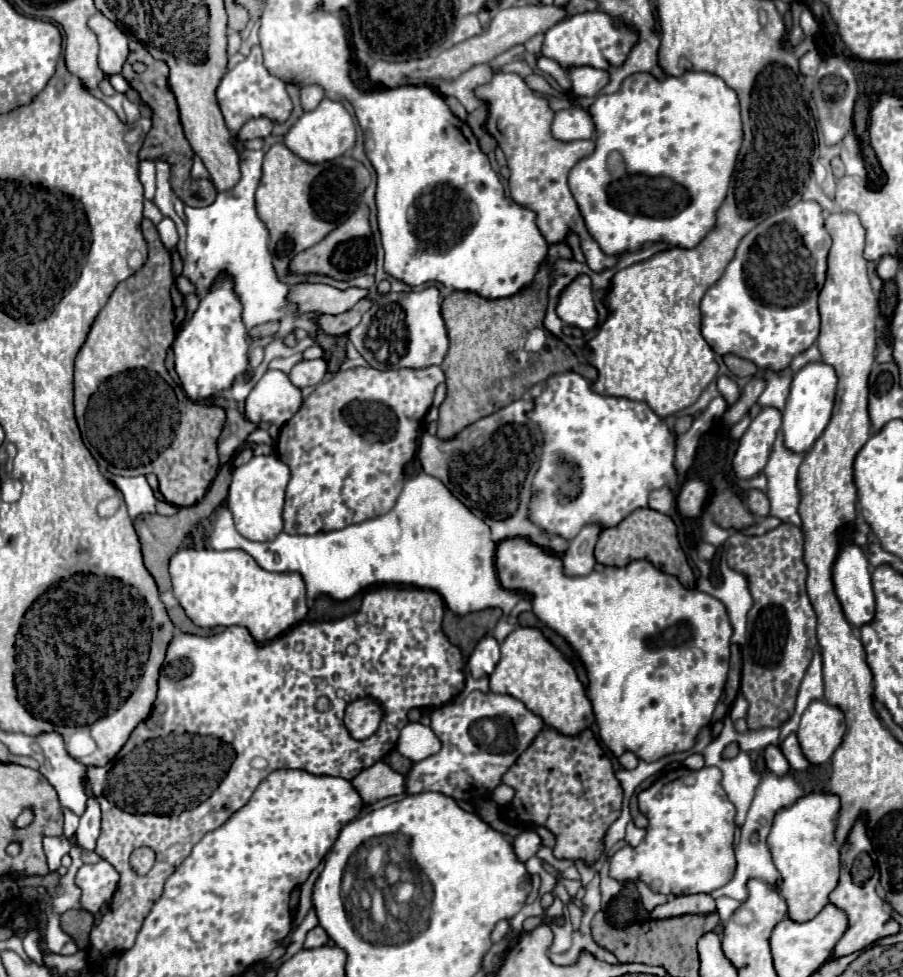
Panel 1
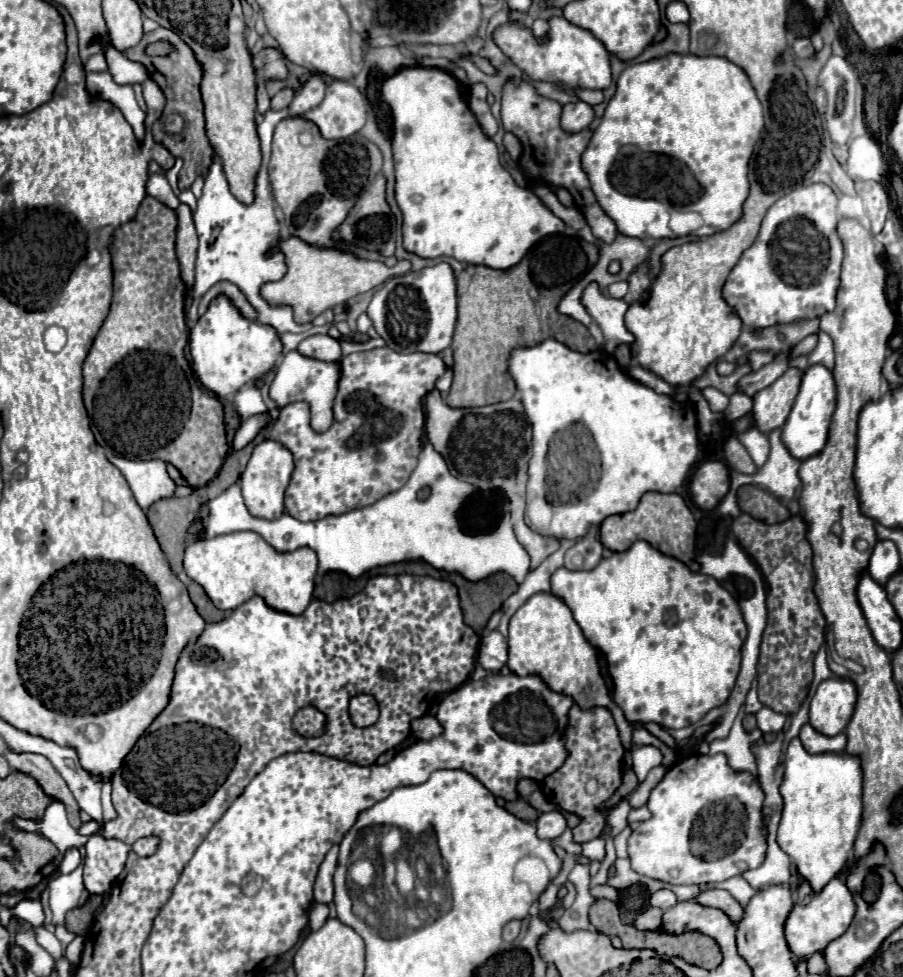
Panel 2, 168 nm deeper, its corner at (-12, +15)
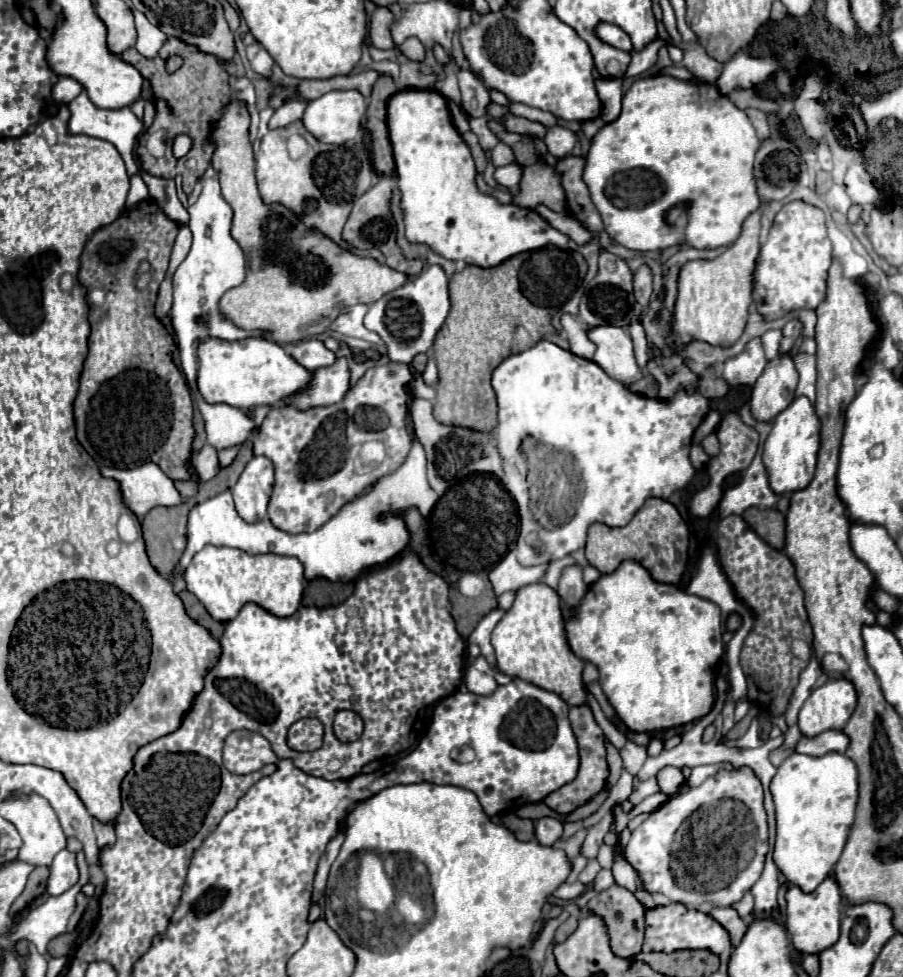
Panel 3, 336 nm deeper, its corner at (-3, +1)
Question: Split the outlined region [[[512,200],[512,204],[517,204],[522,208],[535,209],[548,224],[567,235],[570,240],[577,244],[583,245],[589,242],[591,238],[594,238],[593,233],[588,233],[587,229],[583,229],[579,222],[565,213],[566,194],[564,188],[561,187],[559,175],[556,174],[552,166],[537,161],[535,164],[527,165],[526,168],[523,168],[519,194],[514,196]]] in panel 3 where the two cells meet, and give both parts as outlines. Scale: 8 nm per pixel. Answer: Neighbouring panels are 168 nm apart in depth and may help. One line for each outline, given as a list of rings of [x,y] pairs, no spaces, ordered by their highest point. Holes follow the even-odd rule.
[[[541,161],[523,168],[519,194],[512,200],[512,204],[531,210],[542,205],[553,212],[566,211],[566,194],[561,187],[559,175],[554,167]]]
[[[542,205],[537,206],[535,211],[537,211],[548,224],[551,224],[553,228],[567,235],[570,240],[573,240],[573,242],[577,244],[583,245],[589,242],[591,238],[594,238],[593,233],[588,233],[587,229],[583,229],[583,226],[581,226],[579,222],[568,216],[565,212],[553,212],[553,210],[547,209],[547,206]]]

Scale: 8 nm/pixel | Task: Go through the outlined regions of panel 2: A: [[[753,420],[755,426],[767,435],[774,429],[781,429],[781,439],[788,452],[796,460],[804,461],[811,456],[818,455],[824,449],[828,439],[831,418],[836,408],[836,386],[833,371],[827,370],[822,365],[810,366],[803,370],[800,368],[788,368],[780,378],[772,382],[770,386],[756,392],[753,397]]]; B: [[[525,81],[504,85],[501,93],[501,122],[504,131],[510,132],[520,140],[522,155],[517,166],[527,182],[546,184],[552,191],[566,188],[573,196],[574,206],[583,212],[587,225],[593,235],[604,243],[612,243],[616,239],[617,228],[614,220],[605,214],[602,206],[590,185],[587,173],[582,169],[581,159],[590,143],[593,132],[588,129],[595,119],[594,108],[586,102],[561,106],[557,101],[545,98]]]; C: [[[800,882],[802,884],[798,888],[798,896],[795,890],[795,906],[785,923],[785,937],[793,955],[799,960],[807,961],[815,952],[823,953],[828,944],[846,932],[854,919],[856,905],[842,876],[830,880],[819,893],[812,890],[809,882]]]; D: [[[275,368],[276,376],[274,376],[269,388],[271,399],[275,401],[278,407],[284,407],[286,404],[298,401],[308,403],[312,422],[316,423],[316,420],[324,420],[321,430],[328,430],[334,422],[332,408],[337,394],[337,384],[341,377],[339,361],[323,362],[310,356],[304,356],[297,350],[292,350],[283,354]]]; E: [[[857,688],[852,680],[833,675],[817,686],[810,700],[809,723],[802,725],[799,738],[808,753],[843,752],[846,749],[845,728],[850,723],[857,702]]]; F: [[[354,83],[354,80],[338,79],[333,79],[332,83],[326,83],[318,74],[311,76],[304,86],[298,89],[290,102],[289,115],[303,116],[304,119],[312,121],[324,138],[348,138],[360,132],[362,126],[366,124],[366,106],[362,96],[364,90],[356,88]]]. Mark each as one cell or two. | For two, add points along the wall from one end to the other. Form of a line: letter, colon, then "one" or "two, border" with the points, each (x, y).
A: two, border (804, 370), (800, 377), (798, 391), (792, 401), (788, 415), (780, 426), (781, 428)
B: two, border (563, 106), (560, 110), (559, 125), (565, 131), (575, 133), (582, 129), (587, 129)
C: one
D: one
E: two, border (809, 722), (817, 731), (826, 735), (834, 735), (842, 730), (844, 731)
F: two, border (327, 83), (323, 98), (302, 115)

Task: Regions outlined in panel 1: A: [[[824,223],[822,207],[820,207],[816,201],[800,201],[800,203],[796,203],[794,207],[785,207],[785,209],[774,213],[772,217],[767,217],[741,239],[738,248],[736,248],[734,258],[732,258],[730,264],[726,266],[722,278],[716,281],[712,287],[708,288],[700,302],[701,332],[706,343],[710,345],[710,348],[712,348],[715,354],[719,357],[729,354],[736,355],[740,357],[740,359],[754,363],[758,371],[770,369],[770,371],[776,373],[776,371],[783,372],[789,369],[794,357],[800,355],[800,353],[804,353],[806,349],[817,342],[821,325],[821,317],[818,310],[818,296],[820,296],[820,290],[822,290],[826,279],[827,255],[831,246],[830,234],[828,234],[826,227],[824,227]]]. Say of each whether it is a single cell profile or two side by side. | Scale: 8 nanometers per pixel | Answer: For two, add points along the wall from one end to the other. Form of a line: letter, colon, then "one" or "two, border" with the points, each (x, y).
A: one

